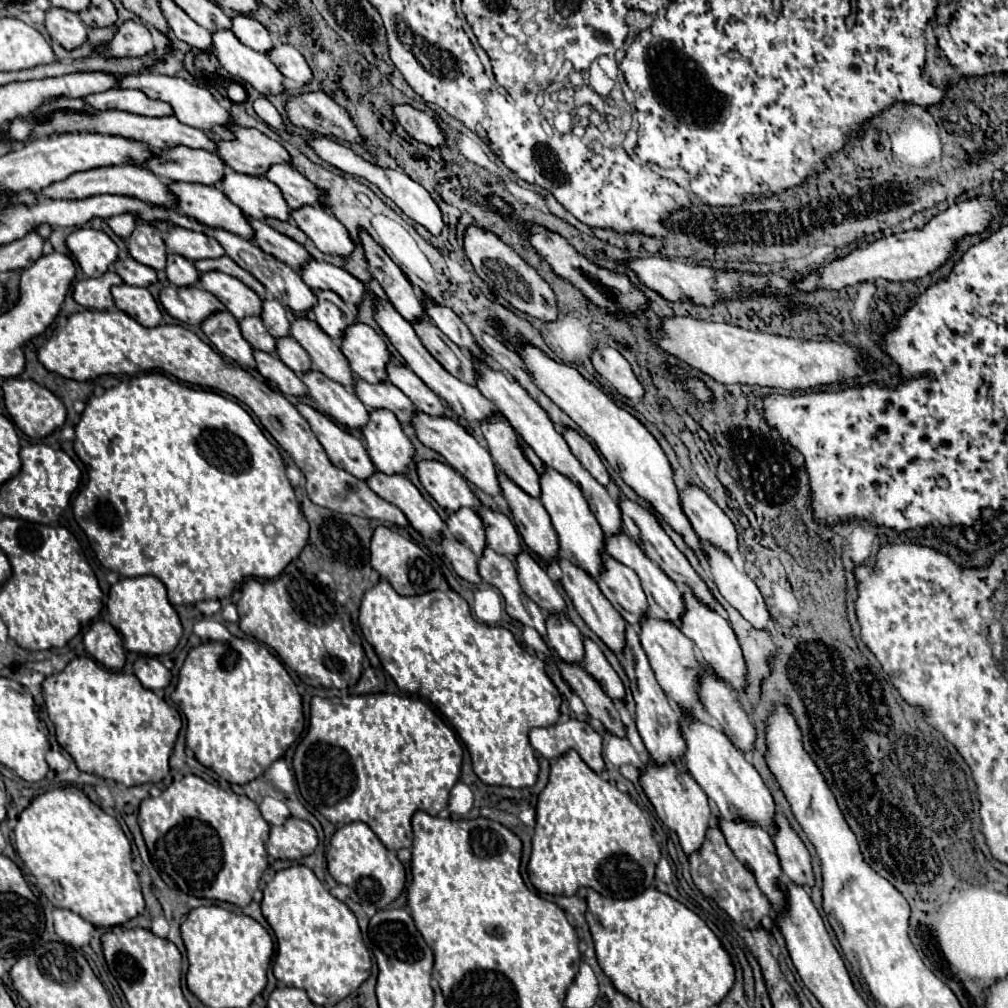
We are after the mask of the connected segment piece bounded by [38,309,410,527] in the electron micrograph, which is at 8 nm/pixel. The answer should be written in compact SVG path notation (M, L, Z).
M85 309L68 317L66 327L58 335L50 337L44 347L40 347L38 359L48 371L76 381L96 379L98 375L134 375L144 371L162 371L184 383L200 385L218 393L228 393L240 403L248 405L260 419L262 427L276 439L276 443L286 453L290 453L290 457L306 477L306 491L312 503L340 513L394 523L398 527L410 525L406 515L396 505L378 497L362 479L356 479L352 473L338 469L328 459L308 421L282 393L270 389L264 381L254 379L240 365L226 363L222 355L218 355L208 343L204 343L196 333L184 329L182 325L158 325L148 329L122 311Z

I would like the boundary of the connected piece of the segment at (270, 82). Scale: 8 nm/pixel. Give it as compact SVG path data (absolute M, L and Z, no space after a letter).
M230 29L214 31L212 45L220 65L230 75L250 83L260 95L274 95L282 91L282 73L268 55L242 45Z

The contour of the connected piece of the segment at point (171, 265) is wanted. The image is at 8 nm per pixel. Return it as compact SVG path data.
M176 253L168 255L166 275L168 275L168 281L172 285L178 285L178 287L194 285L198 281L198 277L200 277L200 273L196 271L194 263L188 261L188 259L184 259L182 255L176 255Z

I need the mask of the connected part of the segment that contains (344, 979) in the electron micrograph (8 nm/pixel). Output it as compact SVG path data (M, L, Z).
M292 865L278 871L264 887L262 915L278 939L276 979L304 989L314 1005L336 1005L370 977L372 956L362 941L356 915L324 889L310 867Z

